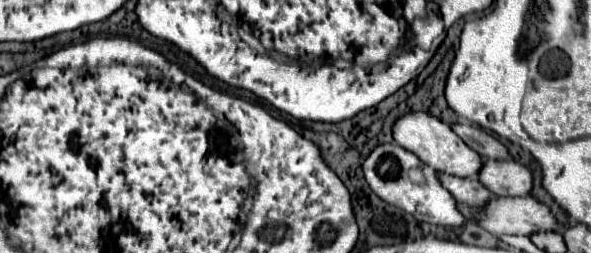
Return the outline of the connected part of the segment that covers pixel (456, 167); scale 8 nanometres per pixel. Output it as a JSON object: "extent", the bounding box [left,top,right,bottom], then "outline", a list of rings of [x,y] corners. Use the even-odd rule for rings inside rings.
{"extent":[393,112,483,178],"outline":[[[411,112],[401,116],[393,126],[393,138],[399,146],[413,152],[421,162],[425,162],[439,174],[449,174],[457,178],[473,178],[479,174],[483,166],[481,156],[475,154],[457,134],[453,134],[453,130],[447,124],[443,124],[439,118],[429,116],[425,112]]]}

